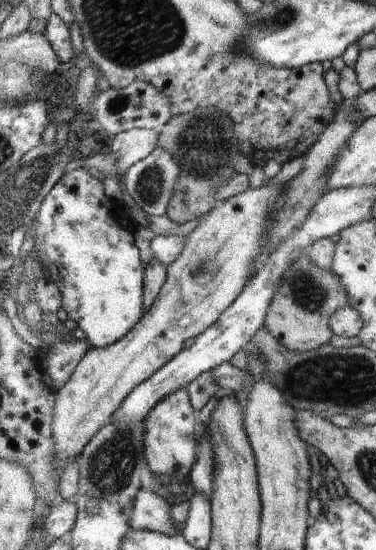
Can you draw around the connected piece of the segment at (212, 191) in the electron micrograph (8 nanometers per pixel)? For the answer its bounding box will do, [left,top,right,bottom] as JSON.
[157,106,240,224]

